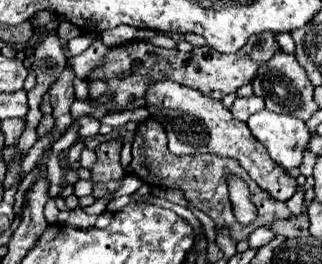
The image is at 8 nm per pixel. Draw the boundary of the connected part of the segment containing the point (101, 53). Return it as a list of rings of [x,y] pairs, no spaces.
[[[98,39],[84,53],[80,53],[76,57],[70,57],[70,65],[72,65],[74,73],[80,79],[86,79],[86,77],[90,77],[102,65],[102,59],[106,55],[108,55],[108,47]]]

